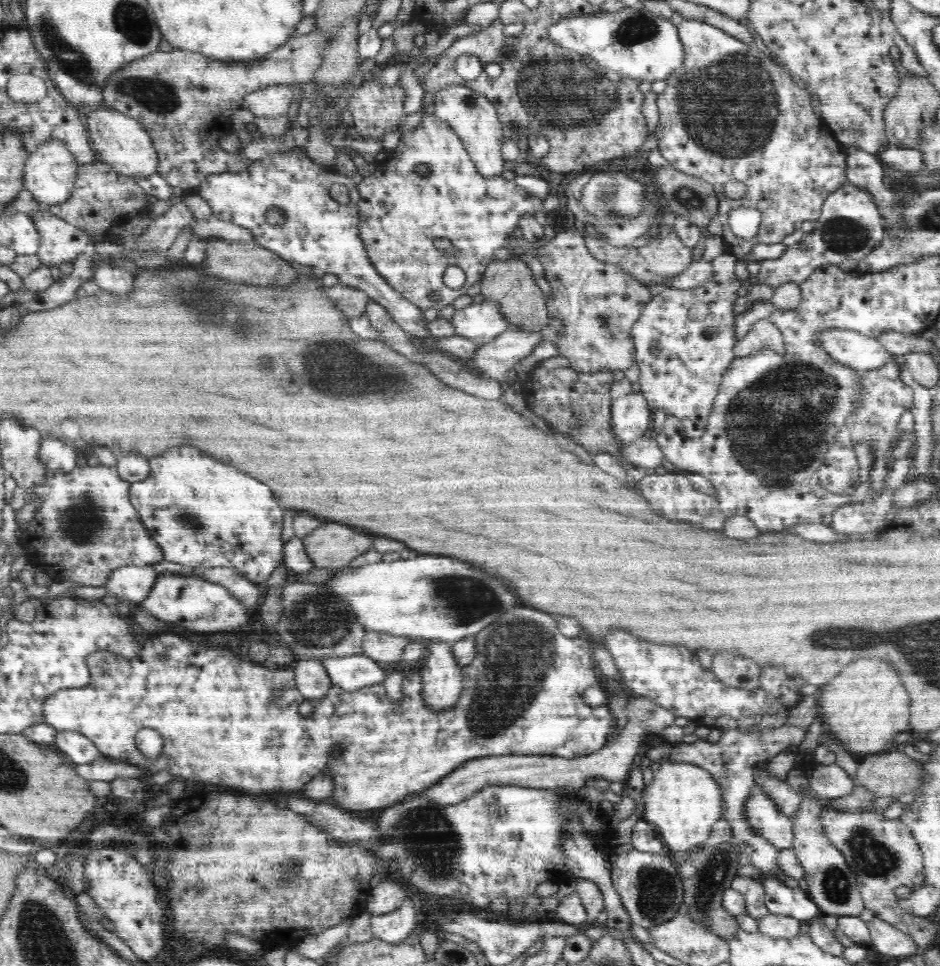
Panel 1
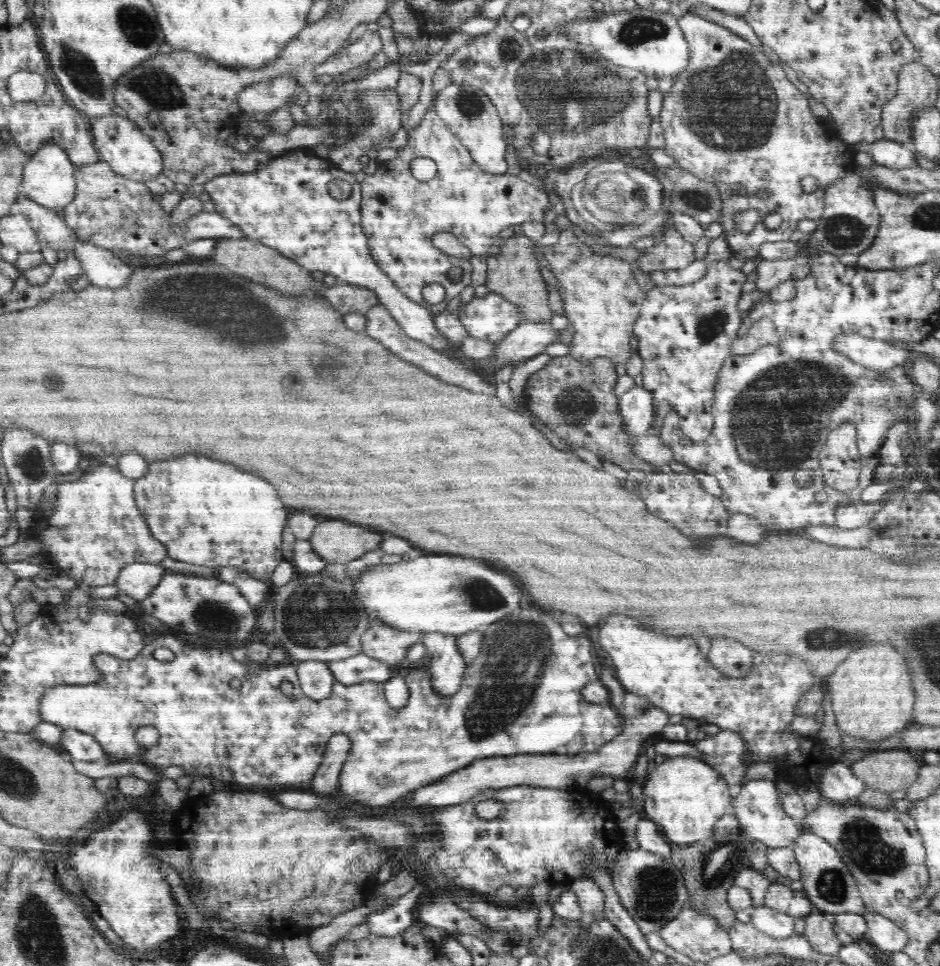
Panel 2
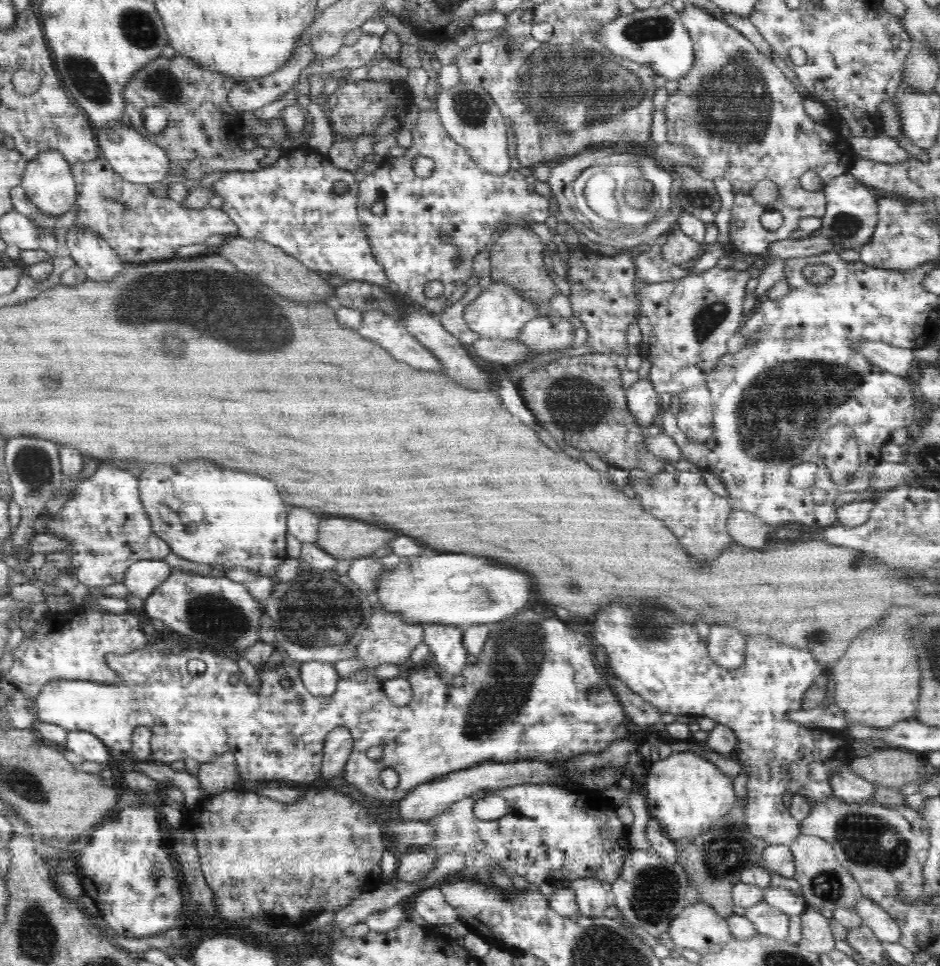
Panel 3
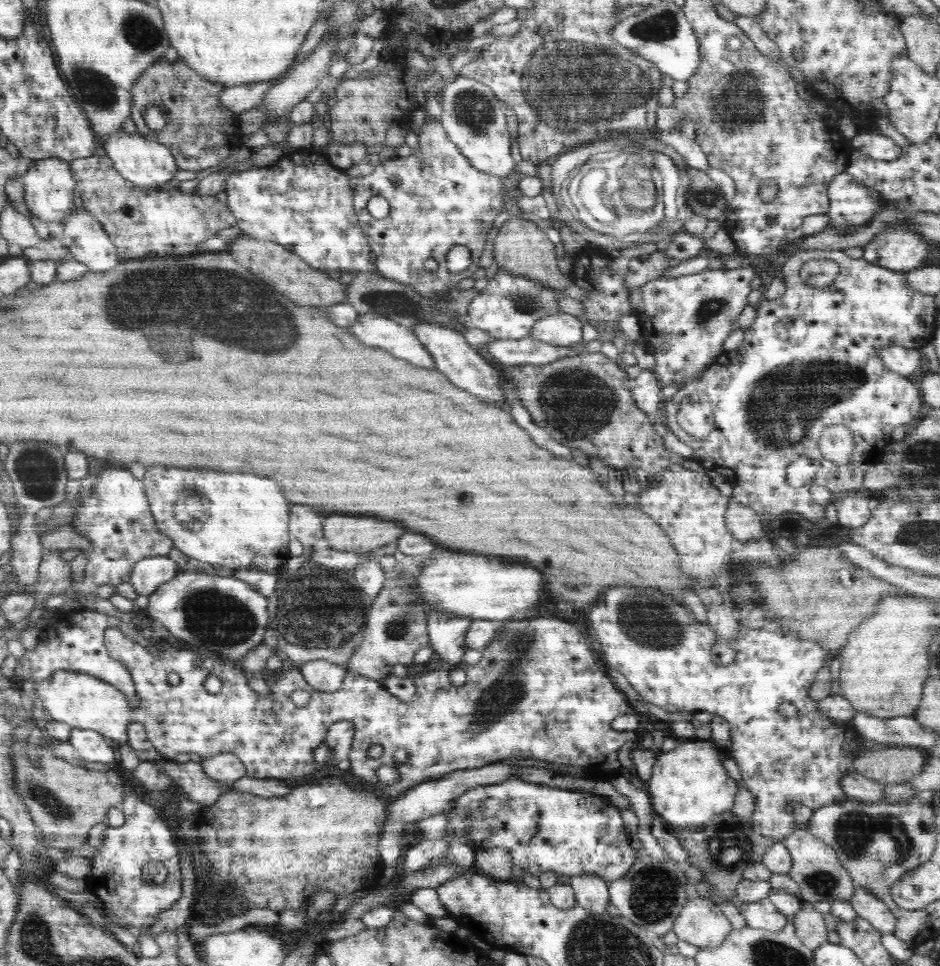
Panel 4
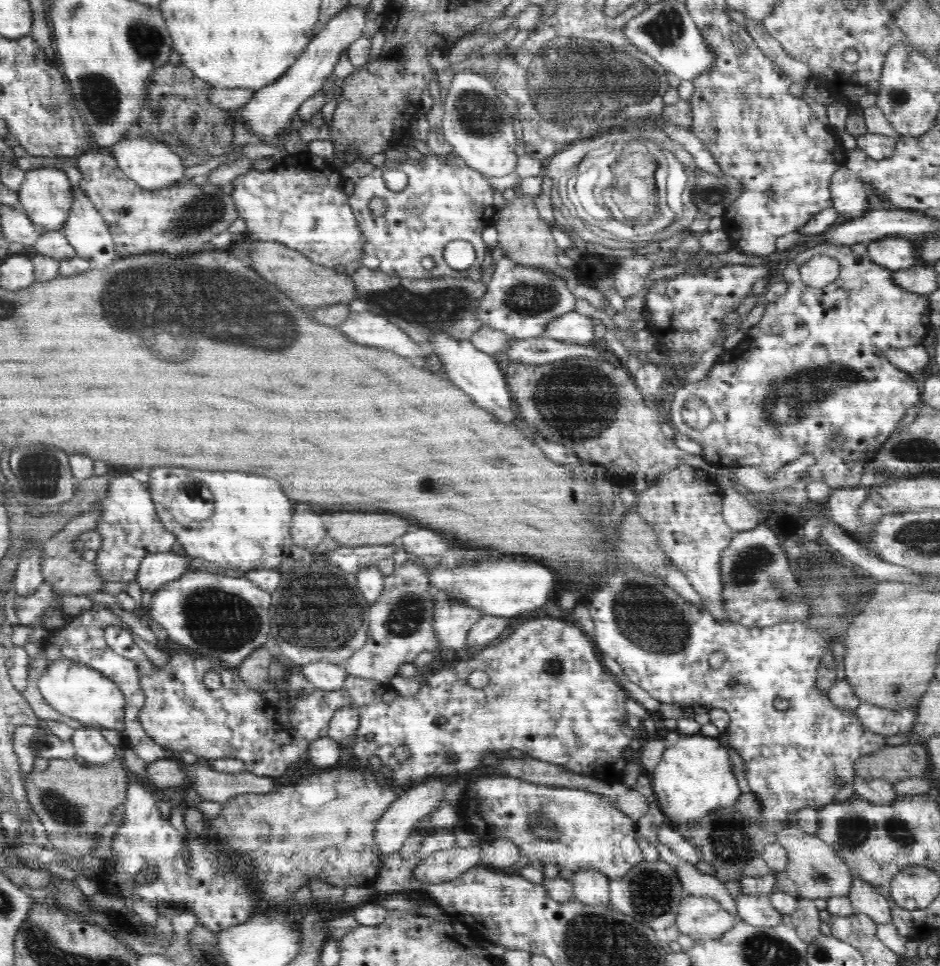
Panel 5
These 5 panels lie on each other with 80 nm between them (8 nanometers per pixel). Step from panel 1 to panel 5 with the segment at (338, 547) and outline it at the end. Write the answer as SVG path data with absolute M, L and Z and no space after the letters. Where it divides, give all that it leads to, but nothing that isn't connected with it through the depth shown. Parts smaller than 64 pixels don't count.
M336 512L326 521L327 535L340 547L393 544L410 526L406 518L370 512Z

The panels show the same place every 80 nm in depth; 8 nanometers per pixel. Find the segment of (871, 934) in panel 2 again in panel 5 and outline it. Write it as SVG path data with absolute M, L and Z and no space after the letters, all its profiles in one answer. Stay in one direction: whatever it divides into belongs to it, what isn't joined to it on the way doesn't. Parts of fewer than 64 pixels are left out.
M852 878L849 899L854 912L868 915L877 925L892 922L888 900L876 893L869 882Z

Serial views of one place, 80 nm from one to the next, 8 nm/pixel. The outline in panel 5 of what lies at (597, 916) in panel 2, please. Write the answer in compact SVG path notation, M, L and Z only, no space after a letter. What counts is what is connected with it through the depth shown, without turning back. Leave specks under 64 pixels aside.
M582 870L575 872L571 880L576 901L592 906L611 906L609 878L605 874L598 870Z

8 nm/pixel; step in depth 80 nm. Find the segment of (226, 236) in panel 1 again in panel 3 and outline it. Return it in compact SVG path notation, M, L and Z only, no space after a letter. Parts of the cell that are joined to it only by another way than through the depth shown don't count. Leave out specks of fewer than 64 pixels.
M103 157L91 162L74 164L73 176L76 181L76 219L75 226L81 226L87 232L93 232L101 236L116 254L127 263L144 263L148 261L160 261L172 259L180 246L205 242L212 234L226 234L236 237L238 234L237 224L222 211L221 208L206 206L204 209L184 209L184 204L172 201L168 196L156 198L147 184L134 184L125 181L111 168L111 165Z

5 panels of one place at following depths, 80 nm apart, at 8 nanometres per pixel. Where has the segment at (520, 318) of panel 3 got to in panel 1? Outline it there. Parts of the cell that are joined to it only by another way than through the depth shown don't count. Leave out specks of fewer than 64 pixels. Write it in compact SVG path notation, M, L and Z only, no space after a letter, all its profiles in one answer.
M489 300L456 309L451 323L455 334L470 338L480 345L507 330L505 316L499 311L499 306Z

